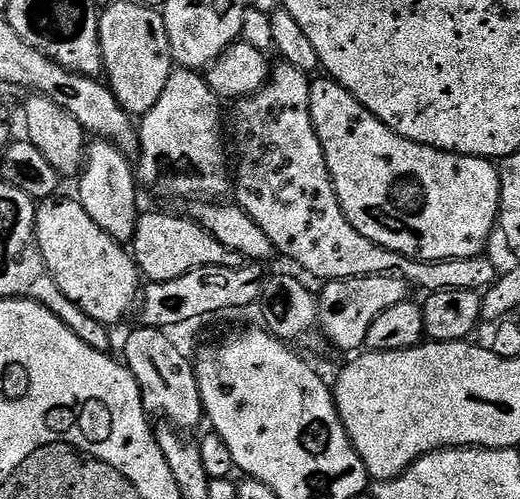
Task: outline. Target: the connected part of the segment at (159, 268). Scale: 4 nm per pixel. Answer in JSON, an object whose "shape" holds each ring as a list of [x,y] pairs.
{"shape":[[[144,214],[136,220],[136,231],[130,243],[130,253],[136,259],[136,265],[148,282],[178,280],[194,268],[221,266],[238,268],[242,259],[238,252],[218,244],[218,240],[206,228],[202,228],[191,217],[175,218],[172,214]]]}

